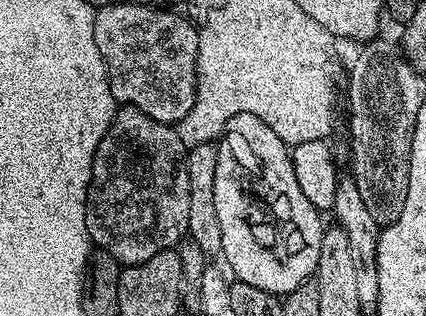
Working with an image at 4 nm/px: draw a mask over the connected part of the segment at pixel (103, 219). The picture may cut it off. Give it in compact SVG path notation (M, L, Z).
M120 105L116 109L115 119L109 124L109 128L93 156L91 183L87 189L87 203L85 204L87 231L92 243L98 249L109 252L109 256L113 256L123 266L132 266L133 264L141 264L145 260L150 260L153 256L157 256L157 252L165 252L178 247L184 241L185 235L188 233L187 225L189 224L189 175L186 171L188 151L188 147L184 146L179 131L174 125L153 120L148 114L141 112L135 106Z

